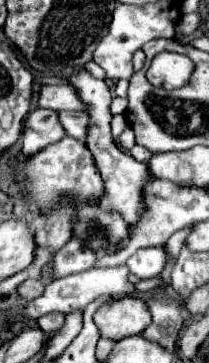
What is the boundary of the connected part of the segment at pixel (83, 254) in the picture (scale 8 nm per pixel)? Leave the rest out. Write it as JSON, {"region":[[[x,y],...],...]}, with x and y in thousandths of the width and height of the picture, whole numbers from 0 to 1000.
{"region":[[[344,653],[344,664],[316,669],[258,708],[249,769],[287,769],[373,747],[421,747],[431,736],[450,736],[450,719],[459,719],[450,691],[421,686],[392,664]]]}

